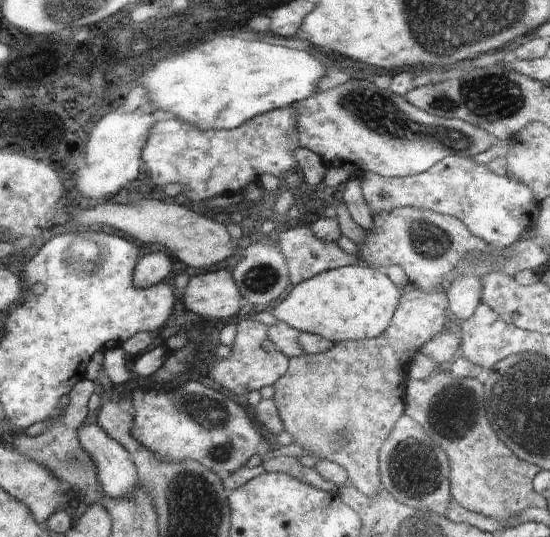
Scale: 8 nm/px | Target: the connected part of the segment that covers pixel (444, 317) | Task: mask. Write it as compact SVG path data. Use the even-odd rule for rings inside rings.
M406 289L401 295L400 302L397 303L396 313L393 315L393 321L390 322L388 329L384 334L379 335L377 338L366 338L363 340L344 340L341 342L334 342L333 346L325 352L319 354L300 354L290 358L287 370L280 379L273 383L275 393L273 400L278 410L278 417L281 419L283 425L283 431L292 435L294 443L306 448L308 453L312 453L317 458L324 458L331 462L340 464L347 473L350 483L354 487L358 488L364 495L372 497L377 494L377 491L382 489L381 485L381 474L380 474L380 449L382 442L386 439L386 436L392 431L392 427L396 423L396 420L405 413L407 408L406 403L406 383L408 381L409 363L412 356L420 351L421 347L429 342L436 335L445 331L446 328L451 324L449 302L445 293L442 294L429 294L419 289Z

